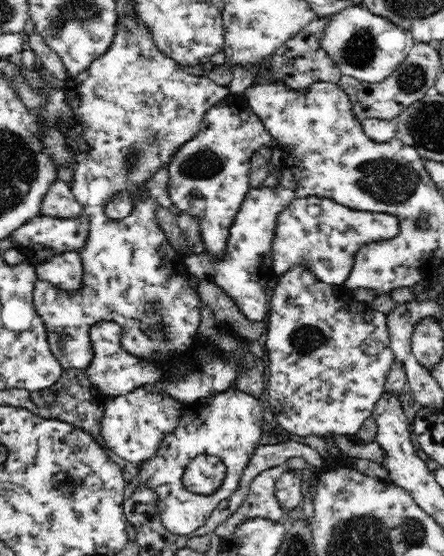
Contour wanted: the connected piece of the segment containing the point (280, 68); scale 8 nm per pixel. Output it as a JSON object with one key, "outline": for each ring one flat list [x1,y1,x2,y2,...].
{"outline":[[317,18,304,26,303,30,291,40,288,40,274,54,270,54,269,58,264,58,258,65,252,67,234,67,230,62,226,62,230,72,234,74,232,82,229,85,229,92,234,94,244,93,246,88,251,87,255,82,281,82,282,84,293,87,294,90,302,90,307,88,315,81,330,82,337,84,343,76,335,62,330,59,330,55,320,46,323,31,326,29,330,18]]}

